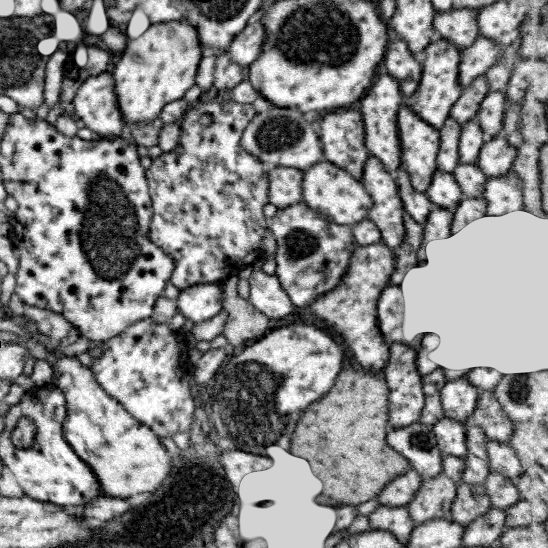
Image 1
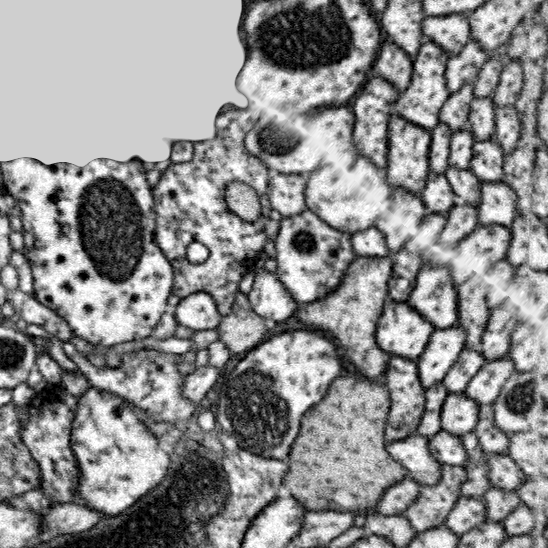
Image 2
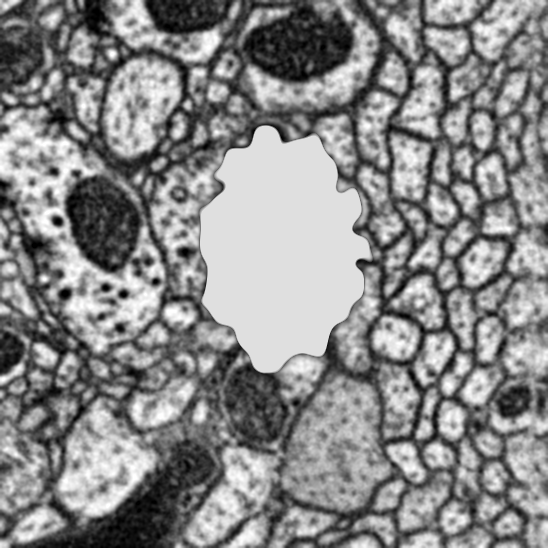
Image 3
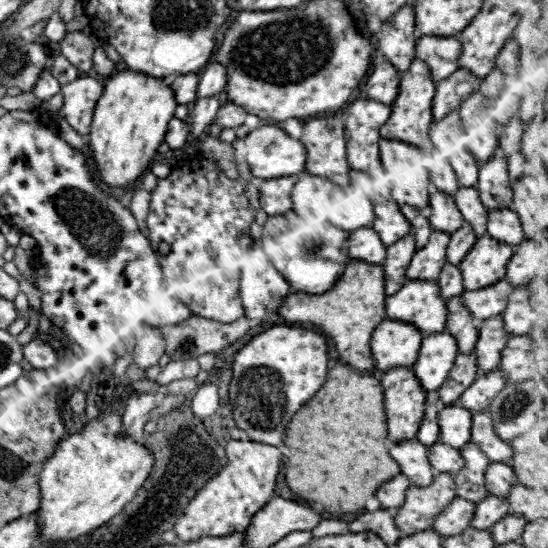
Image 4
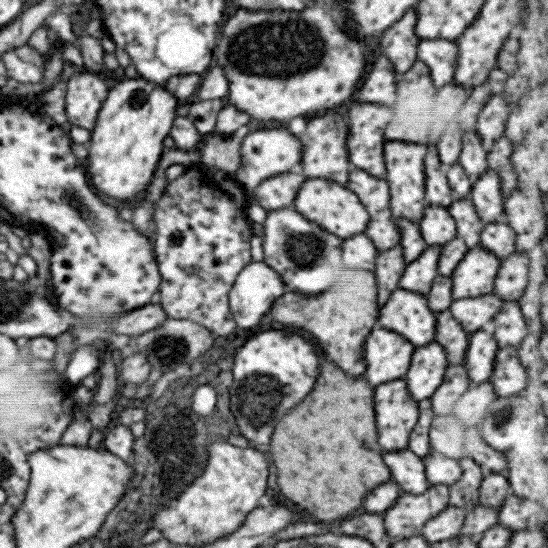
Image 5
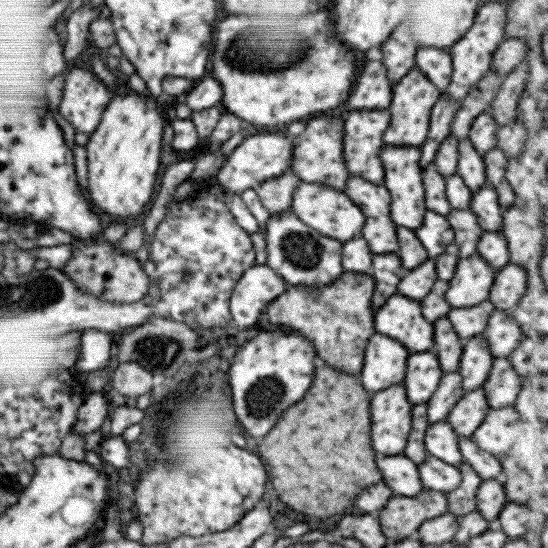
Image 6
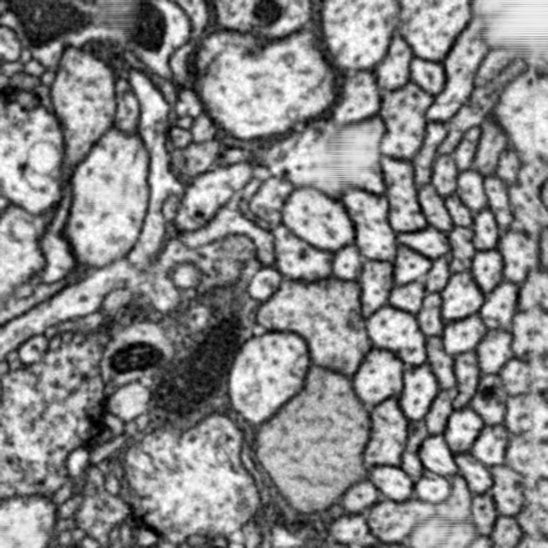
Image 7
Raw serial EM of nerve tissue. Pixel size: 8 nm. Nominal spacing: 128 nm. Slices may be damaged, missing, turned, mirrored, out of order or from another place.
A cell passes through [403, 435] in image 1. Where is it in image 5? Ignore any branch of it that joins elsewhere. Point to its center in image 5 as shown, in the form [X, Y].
[407, 468]

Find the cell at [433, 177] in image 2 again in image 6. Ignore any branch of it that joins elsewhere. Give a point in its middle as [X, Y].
[436, 235]

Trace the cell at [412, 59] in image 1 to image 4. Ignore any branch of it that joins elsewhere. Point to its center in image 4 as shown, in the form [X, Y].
[382, 85]

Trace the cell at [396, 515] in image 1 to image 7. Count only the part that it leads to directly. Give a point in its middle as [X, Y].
[354, 530]

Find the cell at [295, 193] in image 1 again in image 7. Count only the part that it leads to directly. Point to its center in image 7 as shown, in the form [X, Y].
[267, 203]

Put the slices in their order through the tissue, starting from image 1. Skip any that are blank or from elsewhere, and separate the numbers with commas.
1, 2, 3, 4, 5, 6, 7

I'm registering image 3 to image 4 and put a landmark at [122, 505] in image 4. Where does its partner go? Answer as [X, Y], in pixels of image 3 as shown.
[117, 509]

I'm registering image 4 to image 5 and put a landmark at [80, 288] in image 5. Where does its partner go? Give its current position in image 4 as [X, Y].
[75, 292]

